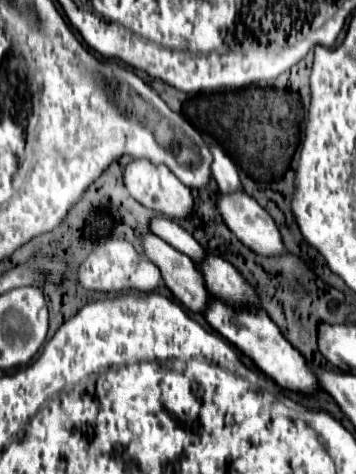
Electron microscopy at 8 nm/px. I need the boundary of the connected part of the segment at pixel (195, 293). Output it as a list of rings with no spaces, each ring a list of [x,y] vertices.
[[[152,232],[142,234],[140,240],[146,258],[160,268],[162,280],[172,290],[172,294],[186,308],[194,312],[204,312],[208,302],[208,292],[194,262]]]

